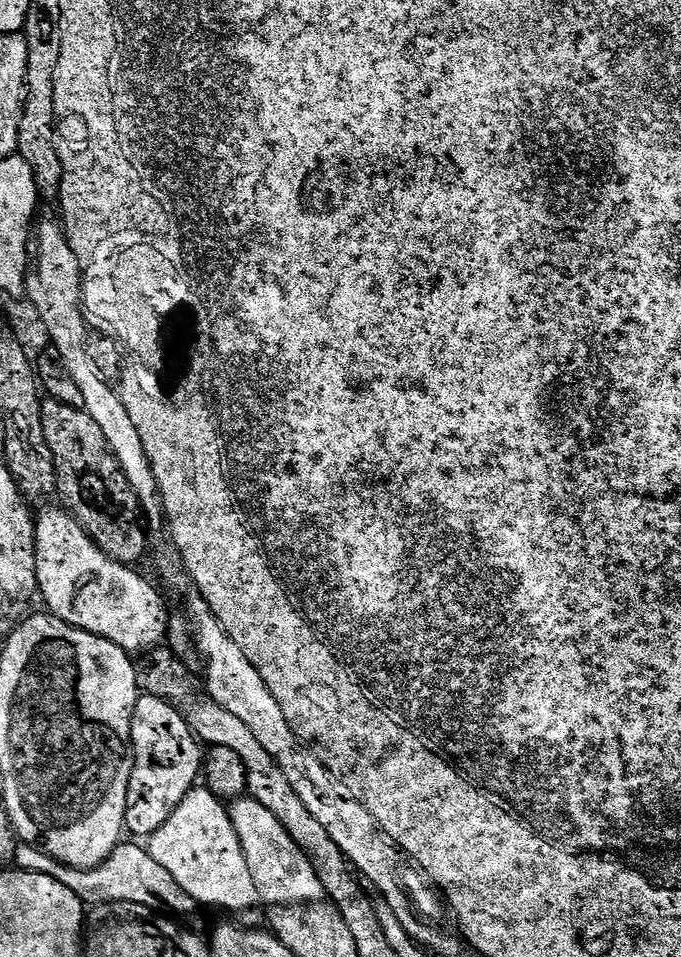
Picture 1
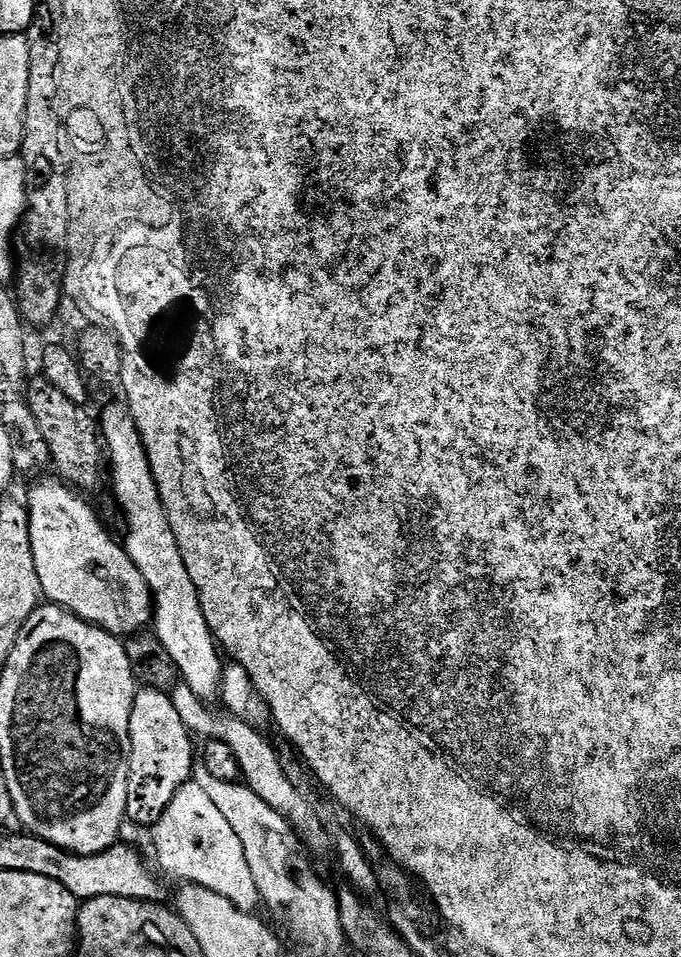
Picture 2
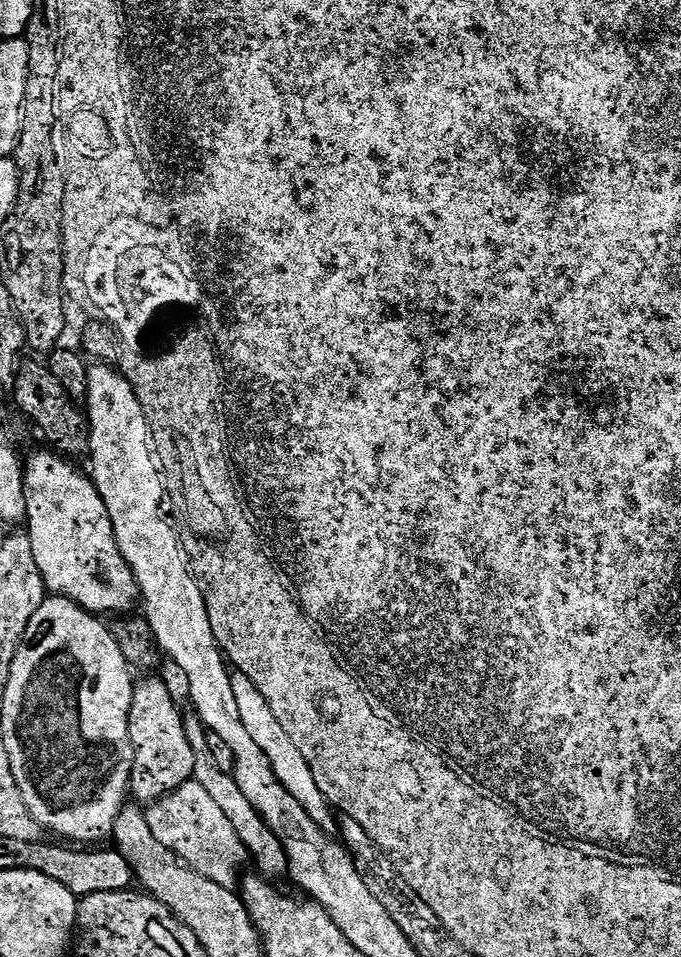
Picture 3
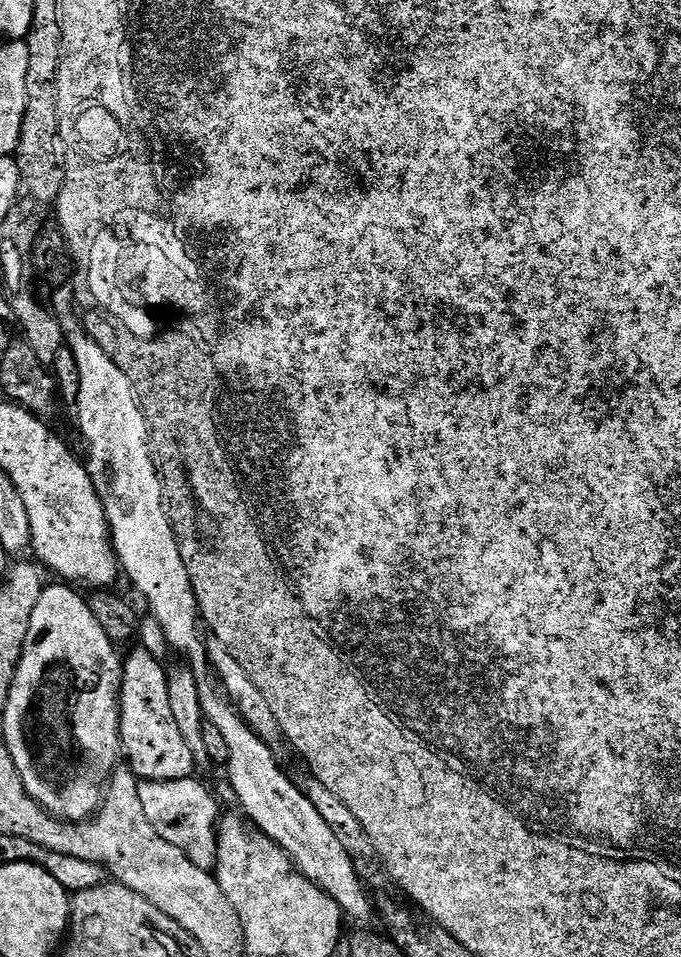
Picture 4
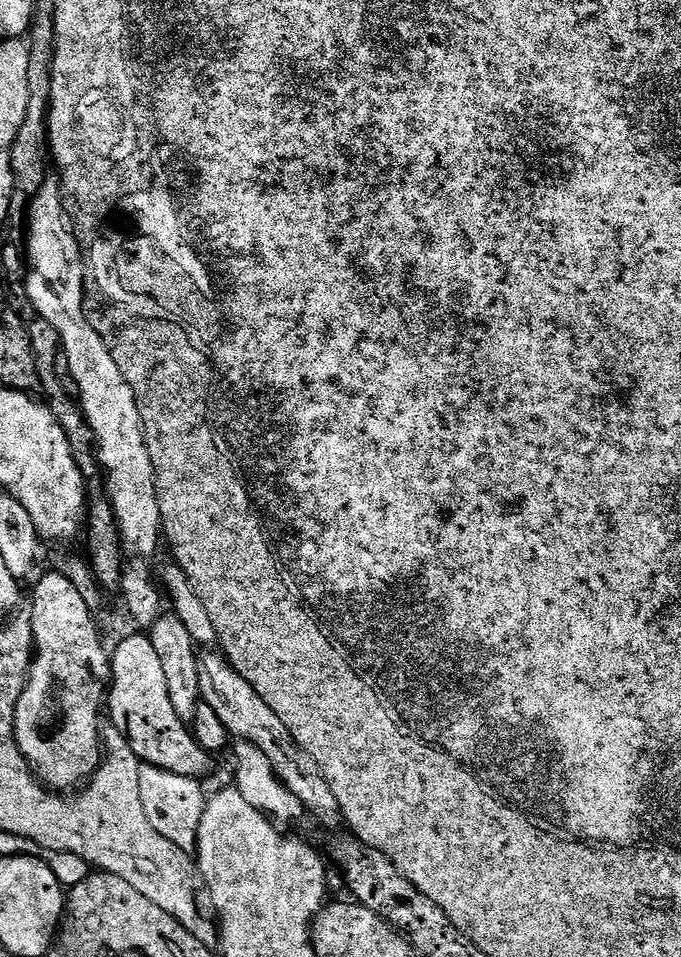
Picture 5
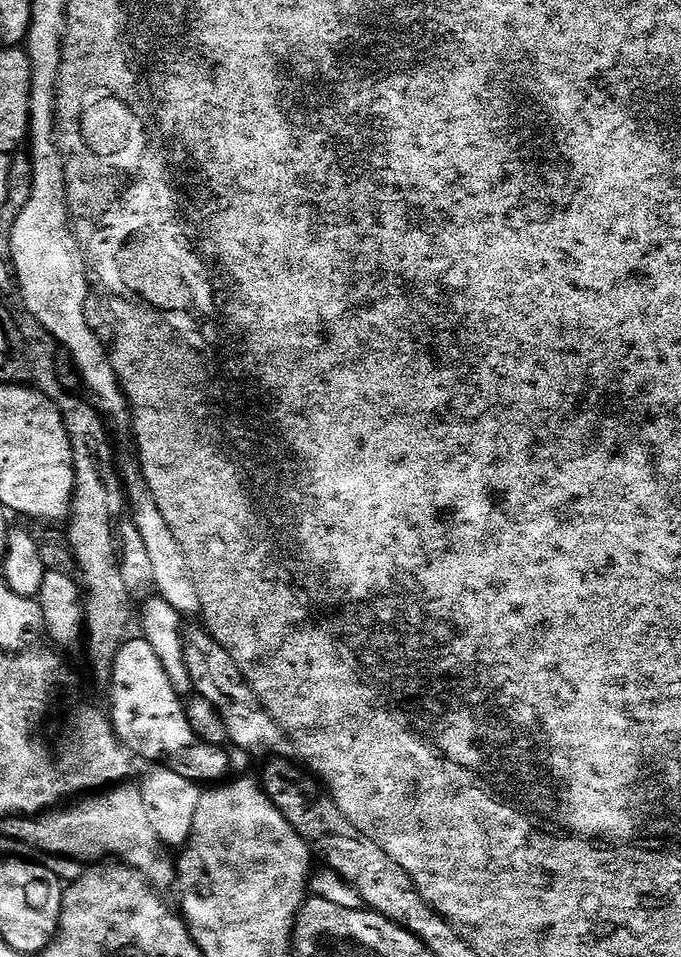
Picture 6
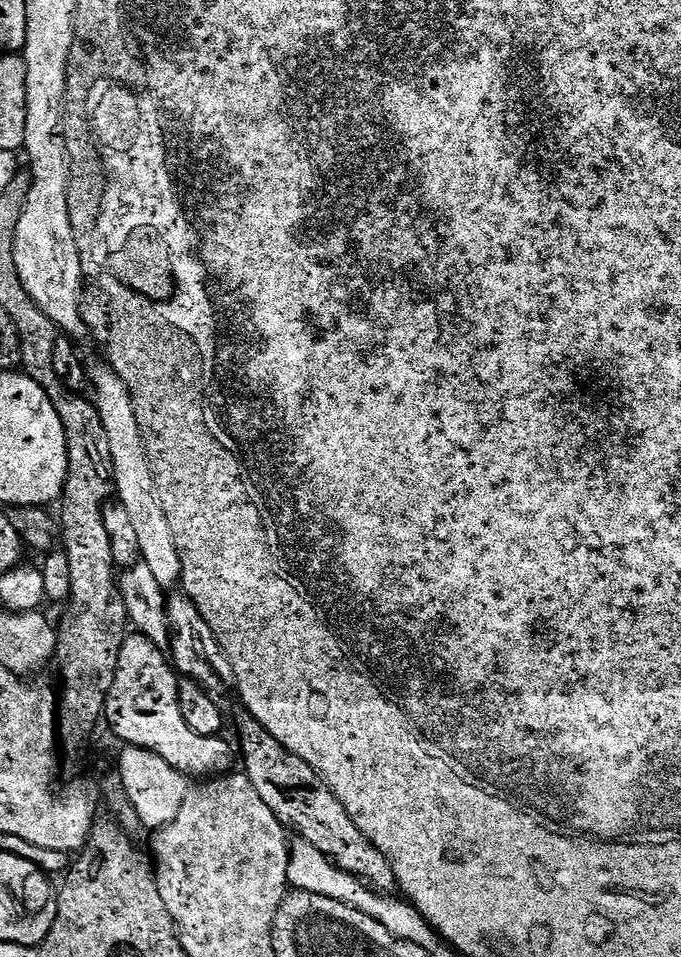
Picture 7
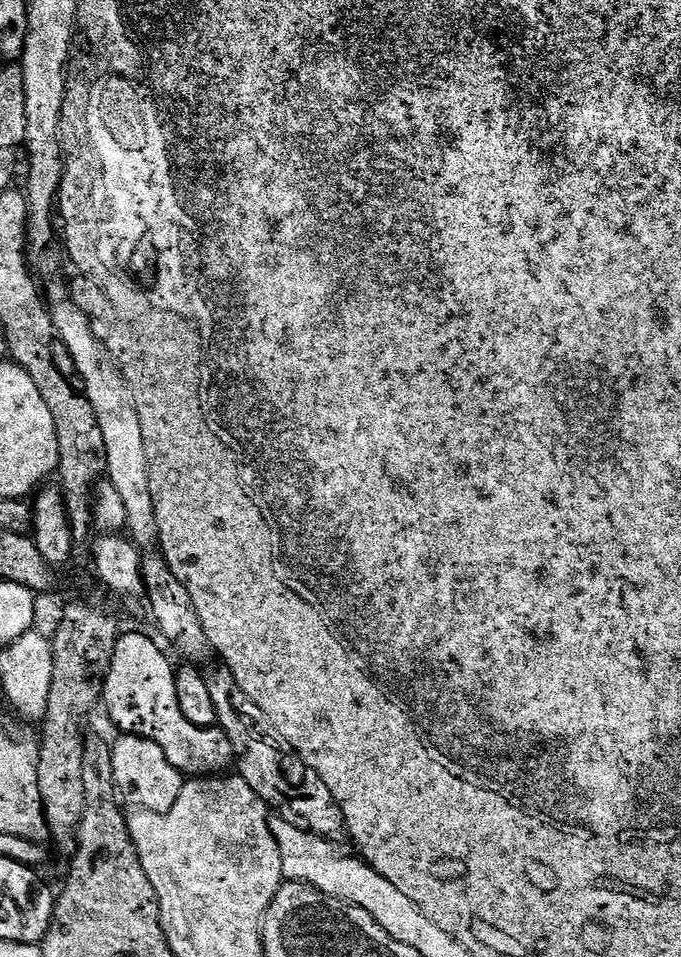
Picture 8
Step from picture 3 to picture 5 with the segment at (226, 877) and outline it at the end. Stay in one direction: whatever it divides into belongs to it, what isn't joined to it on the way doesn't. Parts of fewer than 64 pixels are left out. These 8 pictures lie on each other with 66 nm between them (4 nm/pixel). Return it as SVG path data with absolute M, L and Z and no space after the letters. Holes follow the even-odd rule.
M144 764L140 770L140 785L142 786L142 806L146 810L146 818L150 818L150 826L162 834L162 838L170 838L178 850L189 854L197 851L200 843L200 827L202 826L202 814L206 803L206 792L200 789L201 781L191 776L182 774L170 774L161 768L155 768L153 764Z

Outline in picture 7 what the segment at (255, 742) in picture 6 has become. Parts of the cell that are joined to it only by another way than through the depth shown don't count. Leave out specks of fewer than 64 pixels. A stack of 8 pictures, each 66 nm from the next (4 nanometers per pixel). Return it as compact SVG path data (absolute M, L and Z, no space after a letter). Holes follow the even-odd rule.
M176 592L167 599L167 620L169 625L169 651L173 667L179 675L199 682L215 700L222 700L235 687L236 675L232 663L221 650L216 635L209 623L202 618L194 602L182 592Z

